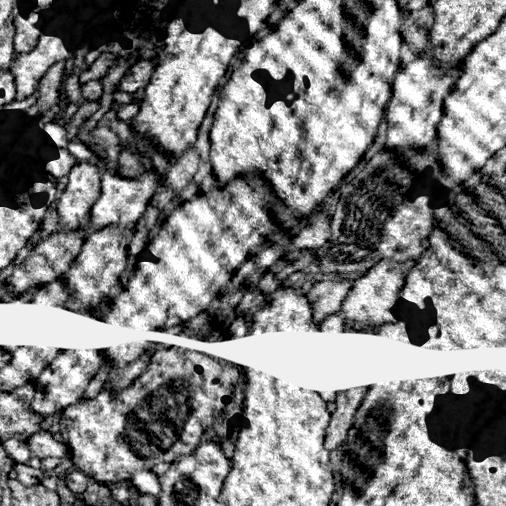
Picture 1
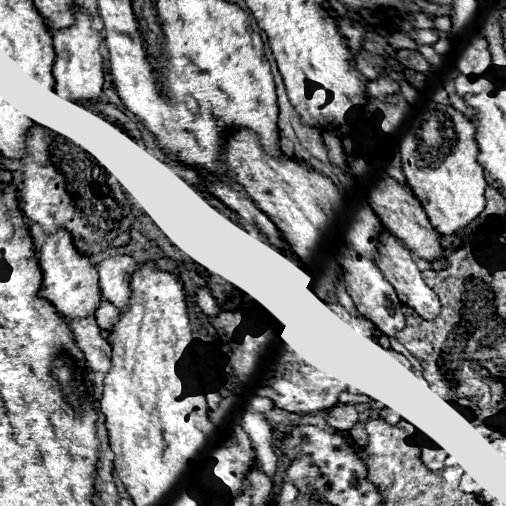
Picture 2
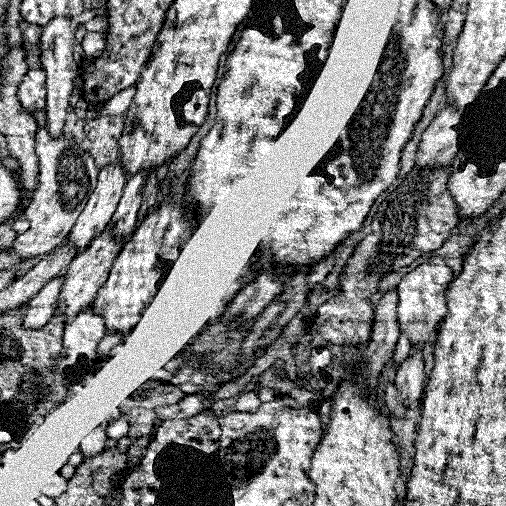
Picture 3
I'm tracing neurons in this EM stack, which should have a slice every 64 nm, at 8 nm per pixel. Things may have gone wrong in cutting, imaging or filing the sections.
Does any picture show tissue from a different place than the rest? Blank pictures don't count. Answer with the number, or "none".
none

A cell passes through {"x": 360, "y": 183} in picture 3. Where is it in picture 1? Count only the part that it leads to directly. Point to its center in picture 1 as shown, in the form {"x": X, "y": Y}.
{"x": 302, "y": 109}

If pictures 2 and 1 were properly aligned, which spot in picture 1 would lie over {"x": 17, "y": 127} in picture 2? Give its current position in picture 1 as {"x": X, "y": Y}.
{"x": 443, "y": 164}

